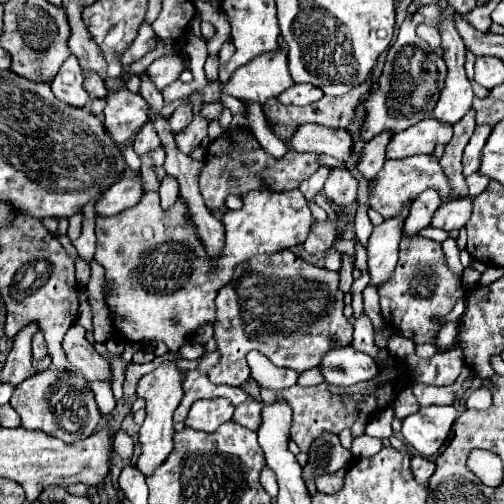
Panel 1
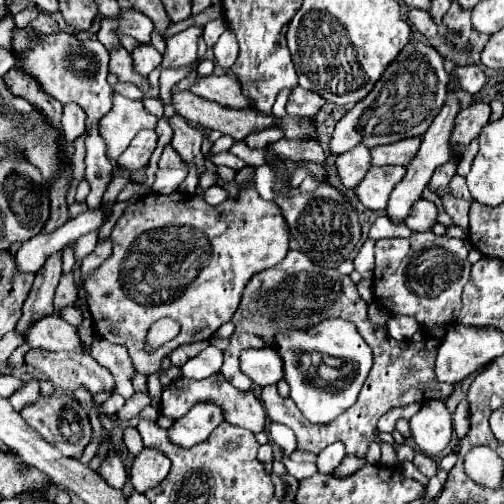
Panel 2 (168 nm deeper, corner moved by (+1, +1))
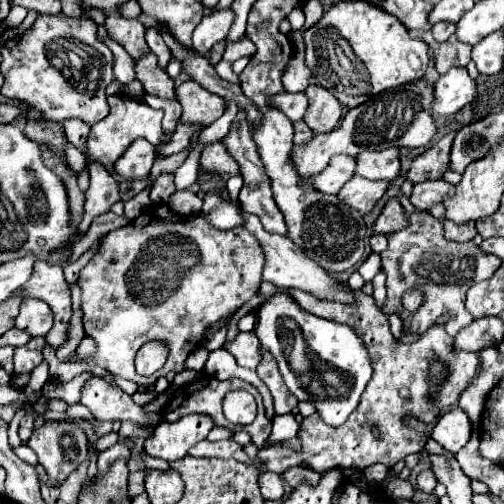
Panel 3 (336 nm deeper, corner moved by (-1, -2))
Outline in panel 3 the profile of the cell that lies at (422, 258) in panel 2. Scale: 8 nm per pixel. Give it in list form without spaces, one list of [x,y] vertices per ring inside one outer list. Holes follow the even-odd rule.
[[[410,213],[410,225],[402,231],[388,235],[388,249],[380,253],[382,257],[382,269],[386,273],[386,303],[382,311],[386,315],[398,313],[406,329],[410,333],[422,335],[434,323],[438,323],[440,317],[446,317],[444,329],[448,335],[456,335],[458,329],[472,323],[472,315],[466,311],[466,291],[472,285],[472,281],[488,279],[500,265],[500,259],[488,253],[482,253],[474,241],[468,243],[454,243],[444,237],[444,227],[438,219],[434,219],[430,213]],[[408,287],[416,287],[424,295],[424,303],[418,311],[410,313],[402,307],[402,295],[408,291]]]

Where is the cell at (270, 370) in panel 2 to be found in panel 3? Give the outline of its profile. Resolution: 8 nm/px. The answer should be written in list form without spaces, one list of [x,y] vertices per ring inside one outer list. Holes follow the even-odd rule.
[[[238,333],[238,337],[226,345],[226,349],[236,357],[236,363],[240,367],[248,367],[252,371],[258,369],[258,363],[262,363],[262,351],[258,337],[250,333]]]

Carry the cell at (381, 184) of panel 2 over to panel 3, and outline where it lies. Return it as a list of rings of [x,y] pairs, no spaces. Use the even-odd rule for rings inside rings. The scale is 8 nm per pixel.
[[[354,175],[338,193],[338,197],[348,203],[350,207],[358,209],[360,213],[370,213],[374,205],[382,199],[386,193],[390,181],[370,181],[362,179],[360,175]]]

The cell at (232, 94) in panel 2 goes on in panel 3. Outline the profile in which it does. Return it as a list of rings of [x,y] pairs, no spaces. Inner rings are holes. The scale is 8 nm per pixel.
[[[186,81],[176,87],[178,101],[182,105],[182,117],[184,123],[214,123],[226,109],[226,101],[220,95],[214,95],[196,81]]]

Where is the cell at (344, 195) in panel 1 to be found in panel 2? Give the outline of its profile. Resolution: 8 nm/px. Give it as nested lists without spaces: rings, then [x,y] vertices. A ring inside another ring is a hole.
[[[284,138],[280,142],[270,144],[274,152],[290,158],[290,160],[312,160],[326,164],[326,152],[318,144],[318,140],[296,140],[296,138]]]

